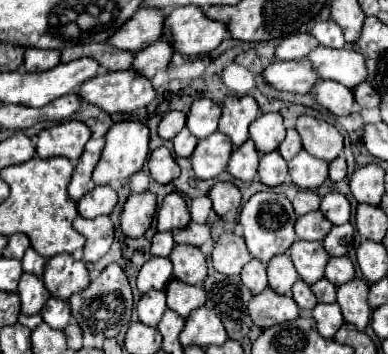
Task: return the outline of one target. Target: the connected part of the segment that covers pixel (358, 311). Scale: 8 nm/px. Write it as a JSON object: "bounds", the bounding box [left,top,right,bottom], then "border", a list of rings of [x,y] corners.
{"bounds":[338,278,370,330],"border":[[[358,278],[346,282],[346,284],[342,284],[342,286],[338,288],[338,304],[340,304],[340,308],[342,308],[344,320],[346,320],[348,324],[354,324],[358,330],[364,330],[364,328],[368,326],[368,322],[370,322],[370,306],[368,306],[368,302],[366,302],[366,298],[368,298],[368,288],[370,288],[368,282],[366,282],[366,280],[358,280]]]}

